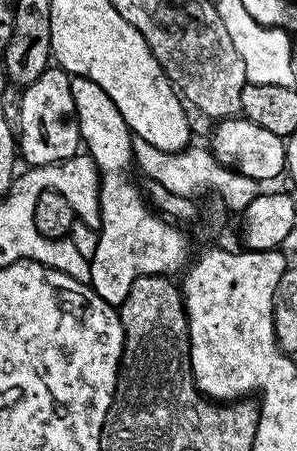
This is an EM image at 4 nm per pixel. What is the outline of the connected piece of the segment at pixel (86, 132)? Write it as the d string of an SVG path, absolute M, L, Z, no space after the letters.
M72 77L71 91L73 104L79 121L79 137L86 153L90 154L99 169L99 209L97 217L103 221L103 226L98 227L99 239L91 263L90 287L101 300L110 306L118 308L125 300L127 290L137 280L146 274L161 274L175 276L175 273L187 262L187 238L182 234L178 225L172 224L167 218L160 216L149 205L144 191L131 179L133 173L131 129L125 124L121 112L117 112L117 104L109 100L105 88L101 84L93 84L88 78Z

